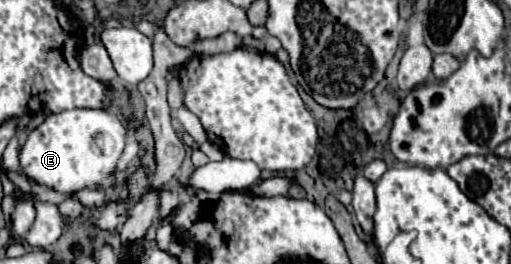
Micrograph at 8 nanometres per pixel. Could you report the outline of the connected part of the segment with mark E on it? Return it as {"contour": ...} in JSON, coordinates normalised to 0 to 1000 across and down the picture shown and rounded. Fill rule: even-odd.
{"contour":[[[145,409],[121,417],[114,432],[94,432],[78,477],[59,492],[47,553],[35,576],[35,598],[43,659],[51,674],[133,742],[164,712],[184,720],[223,712],[227,621],[239,591],[243,553],[247,553],[247,485],[223,432],[200,409]],[[188,508],[219,523],[219,545],[207,545],[196,591],[176,553]]]}

